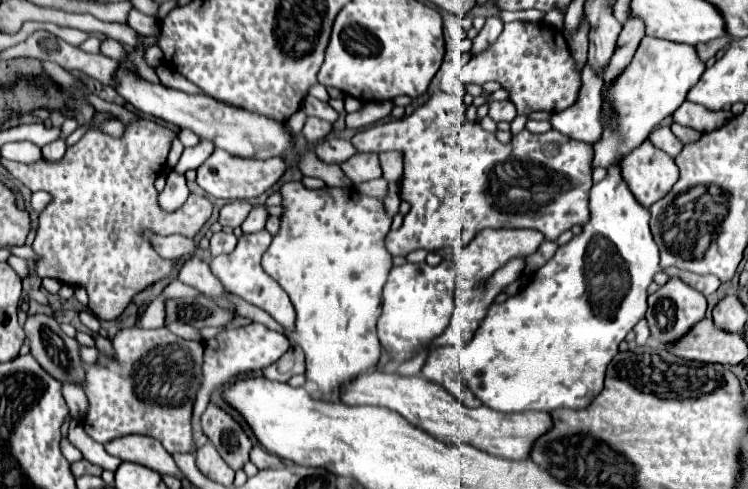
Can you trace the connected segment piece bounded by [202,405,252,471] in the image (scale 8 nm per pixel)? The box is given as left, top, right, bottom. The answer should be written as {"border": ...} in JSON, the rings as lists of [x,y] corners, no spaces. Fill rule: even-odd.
{"border":[[[210,405],[202,415],[202,433],[234,471],[242,469],[248,463],[252,443],[246,437],[244,429],[228,413]]]}

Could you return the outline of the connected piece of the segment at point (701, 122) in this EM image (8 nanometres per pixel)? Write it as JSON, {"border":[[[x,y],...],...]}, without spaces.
{"border":[[[684,101],[674,111],[672,119],[680,125],[688,125],[688,127],[694,127],[702,133],[708,133],[708,131],[728,123],[728,119],[732,119],[732,113],[730,111],[708,111],[708,109],[702,109],[698,105],[694,105],[694,103]]]}

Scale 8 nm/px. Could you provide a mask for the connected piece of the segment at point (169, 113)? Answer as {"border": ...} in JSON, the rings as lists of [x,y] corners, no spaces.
{"border":[[[118,67],[116,71],[116,93],[132,103],[138,111],[164,119],[180,129],[192,129],[198,137],[214,141],[218,149],[224,149],[238,157],[254,157],[254,159],[268,159],[268,157],[282,157],[282,153],[292,145],[292,133],[284,123],[278,123],[266,115],[252,113],[238,107],[228,107],[212,97],[206,95],[188,95],[176,89],[168,89],[162,83],[148,83],[138,73],[124,71]]]}

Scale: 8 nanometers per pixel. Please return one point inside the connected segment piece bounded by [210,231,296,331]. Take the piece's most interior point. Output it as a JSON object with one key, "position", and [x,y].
{"position":[240,271]}

